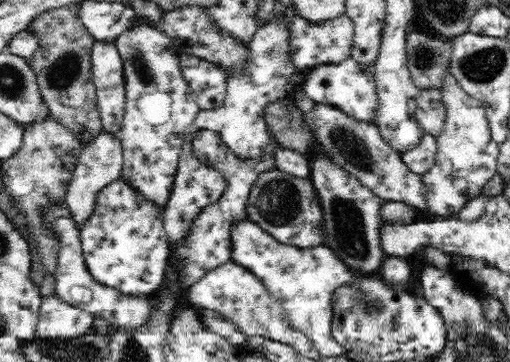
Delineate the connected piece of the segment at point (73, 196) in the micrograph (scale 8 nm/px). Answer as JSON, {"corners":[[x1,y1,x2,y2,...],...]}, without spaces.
{"corners":[[102,131,95,136,91,143,82,148,77,165,69,180,66,199,64,200,70,207,75,222,79,223,79,230,84,227,87,219,93,214,99,191,121,177,123,164,121,142,112,133]]}

